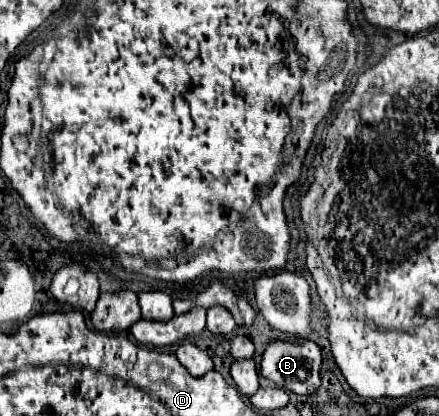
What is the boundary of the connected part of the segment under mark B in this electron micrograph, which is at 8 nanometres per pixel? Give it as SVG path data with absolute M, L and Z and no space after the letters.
M272 342L262 356L260 372L274 386L280 386L284 390L292 390L300 396L306 396L306 394L312 394L320 388L320 364L322 364L320 348L314 342L304 342L304 344Z

